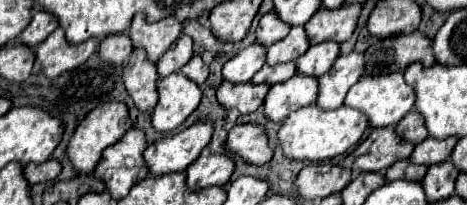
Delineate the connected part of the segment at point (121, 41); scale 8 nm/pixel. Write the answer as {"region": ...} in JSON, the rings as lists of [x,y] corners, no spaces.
{"region":[[[126,32],[122,34],[114,34],[114,36],[106,36],[102,42],[100,42],[100,48],[98,48],[98,54],[112,62],[112,64],[122,64],[128,60],[128,56],[132,54],[134,46],[132,46],[132,40]]]}

